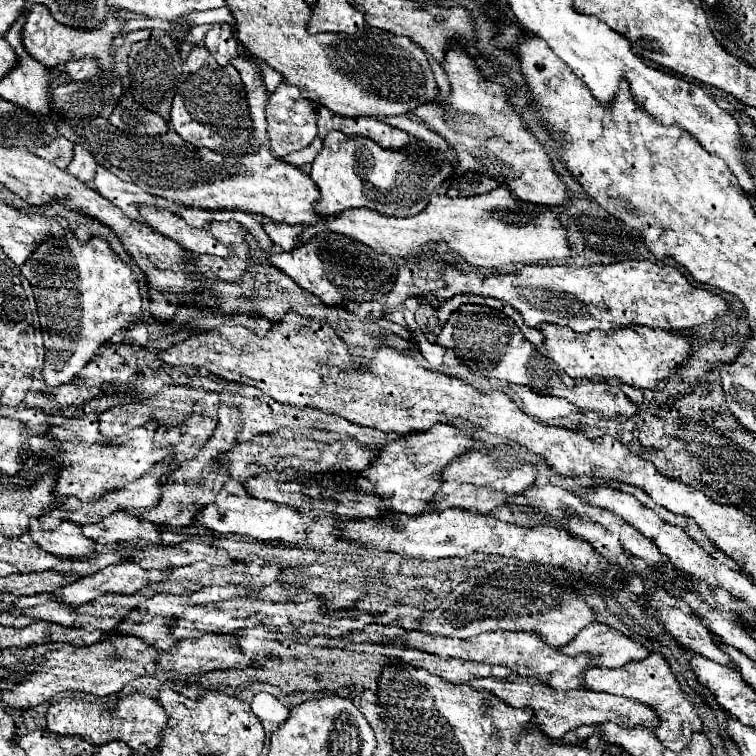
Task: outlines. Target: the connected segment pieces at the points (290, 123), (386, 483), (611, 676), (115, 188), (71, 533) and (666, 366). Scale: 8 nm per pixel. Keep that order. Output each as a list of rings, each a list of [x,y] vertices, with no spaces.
[[[280,84],[270,96],[266,104],[266,120],[268,120],[268,140],[270,150],[276,158],[284,158],[288,152],[306,148],[318,134],[316,130],[316,110],[318,104],[300,96],[300,88],[292,84]]]
[[[436,424],[428,432],[418,432],[412,436],[402,436],[392,442],[388,442],[376,460],[360,472],[362,478],[366,478],[374,490],[372,494],[380,496],[384,502],[388,502],[390,512],[404,512],[404,514],[418,514],[424,508],[428,508],[428,502],[432,500],[436,488],[440,488],[440,474],[442,470],[460,454],[466,454],[474,440],[470,436],[464,436],[456,426],[450,424]]]
[[[650,654],[648,658],[644,658],[640,662],[628,662],[626,666],[612,668],[612,670],[590,668],[588,672],[582,674],[582,682],[586,682],[588,690],[632,698],[632,700],[638,700],[638,702],[650,706],[660,720],[658,728],[654,728],[652,732],[672,752],[680,752],[684,748],[684,744],[688,744],[692,734],[702,730],[702,720],[698,716],[698,710],[692,706],[692,702],[686,700],[686,694],[682,692],[680,684],[676,682],[674,674],[670,672],[668,662],[660,654]]]
[[[98,166],[96,176],[92,180],[92,188],[106,200],[110,200],[114,206],[118,206],[126,216],[138,218],[136,216],[136,204],[154,204],[154,198],[148,196],[142,188],[136,184],[120,180],[116,174],[110,170]]]
[[[32,520],[32,528],[28,530],[32,540],[46,552],[54,556],[90,556],[96,548],[92,540],[82,534],[82,528],[74,522],[62,522],[54,532],[44,532],[38,520]]]
[[[542,324],[544,334],[542,352],[546,358],[554,360],[554,364],[570,378],[578,380],[622,380],[634,388],[656,388],[662,380],[672,376],[676,368],[688,360],[690,340],[682,334],[652,330],[644,326],[628,326],[610,332],[586,332],[576,334],[570,328]]]

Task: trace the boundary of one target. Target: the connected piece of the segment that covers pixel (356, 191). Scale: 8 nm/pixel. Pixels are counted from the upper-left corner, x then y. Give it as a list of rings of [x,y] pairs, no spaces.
[[[330,132],[324,138],[324,148],[312,162],[310,178],[320,190],[320,200],[314,206],[318,216],[334,216],[348,208],[370,208],[384,216],[416,216],[430,200],[430,194],[450,176],[450,162],[440,160],[428,144],[412,140],[406,152],[388,152],[376,142],[362,136],[344,136]]]

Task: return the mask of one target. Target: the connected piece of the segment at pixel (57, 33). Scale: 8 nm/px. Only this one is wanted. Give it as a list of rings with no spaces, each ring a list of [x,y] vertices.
[[[28,4],[26,6],[26,24],[22,28],[22,44],[24,44],[26,52],[34,60],[44,64],[48,70],[58,68],[70,60],[78,60],[78,58],[92,58],[98,62],[100,70],[106,70],[106,68],[110,68],[110,62],[114,60],[112,40],[120,34],[118,30],[122,24],[124,24],[122,18],[114,18],[110,14],[108,20],[104,20],[104,28],[98,28],[96,32],[76,32],[74,28],[64,28],[62,24],[56,24],[56,20],[52,20],[52,14],[48,12],[48,8],[44,8],[42,4]]]

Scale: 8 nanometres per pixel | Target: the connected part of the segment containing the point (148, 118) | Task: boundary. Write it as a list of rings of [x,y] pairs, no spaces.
[[[124,90],[118,98],[112,116],[108,118],[120,130],[132,130],[136,134],[166,134],[168,122],[152,110],[146,110],[136,104],[130,90]]]

